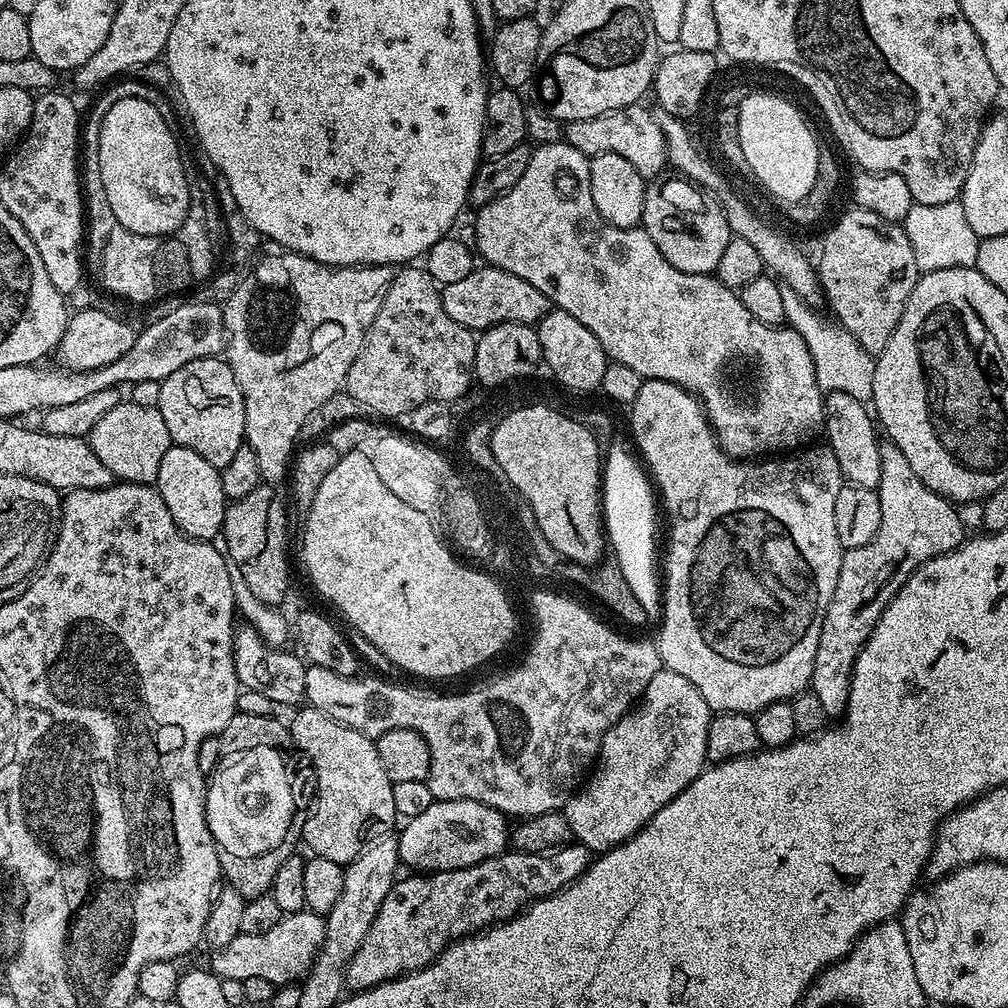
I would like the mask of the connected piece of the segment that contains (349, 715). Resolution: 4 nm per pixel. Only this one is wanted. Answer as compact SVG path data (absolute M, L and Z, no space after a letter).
M532 592L530 602L532 603L532 620L536 623L536 629L532 632L532 641L529 642L524 657L513 668L508 668L505 672L500 672L497 676L492 676L489 680L484 680L481 684L466 689L465 692L427 692L424 688L407 688L404 684L387 684L386 681L375 680L372 676L334 674L334 670L326 670L322 666L308 664L304 669L304 700L322 714L326 714L330 718L358 730L358 734L363 736L375 738L386 734L386 730L398 730L399 728L414 730L418 734L422 734L422 738L426 738L426 742L430 746L430 774L427 781L433 801L469 800L470 802L482 802L486 806L497 808L499 812L504 813L505 817L508 818L513 818L512 816L527 818L563 809L573 792L581 787L582 781L589 775L590 769L595 765L600 755L604 735L644 695L650 678L654 678L654 674L662 671L660 650L653 641L651 644L648 640L627 640L626 637L619 636L614 629L607 628L594 613L587 612L584 609L587 607L577 600L537 595Z

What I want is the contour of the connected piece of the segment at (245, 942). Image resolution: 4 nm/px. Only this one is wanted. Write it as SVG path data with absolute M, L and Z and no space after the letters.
M302 911L290 912L281 915L278 926L266 930L266 934L246 934L241 932L226 946L215 949L211 953L211 971L215 972L221 980L246 978L266 978L273 986L296 984L307 976L316 956L324 945L325 917L316 912Z

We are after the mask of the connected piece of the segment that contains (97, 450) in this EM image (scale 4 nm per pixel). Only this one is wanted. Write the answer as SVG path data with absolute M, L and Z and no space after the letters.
M121 402L118 406L114 406L114 410L106 410L106 414L98 418L98 424L94 426L92 432L88 433L86 439L94 454L112 472L113 477L117 481L130 484L155 485L158 466L162 466L162 458L166 455L166 450L173 447L170 430L166 430L166 422L162 418L160 409L138 406L131 402Z

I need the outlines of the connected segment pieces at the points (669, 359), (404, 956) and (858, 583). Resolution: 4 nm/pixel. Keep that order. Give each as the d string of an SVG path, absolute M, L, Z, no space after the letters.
M565 142L533 147L530 166L526 166L522 178L518 178L518 182L514 182L514 186L510 186L510 190L506 190L500 196L495 196L488 204L479 205L477 212L480 213L476 216L476 244L474 243L479 259L485 265L501 268L518 278L526 278L526 282L530 282L530 286L538 286L538 290L542 290L542 294L546 294L549 305L566 310L566 314L574 314L574 318L578 318L578 322L582 322L582 326L586 326L586 330L590 330L590 334L594 334L594 338L598 338L602 350L607 354L611 363L630 366L630 370L634 370L634 374L638 374L644 380L674 382L687 392L692 393L700 401L700 407L703 408L704 414L708 418L708 427L715 434L717 444L728 456L760 458L765 454L784 454L789 450L796 450L807 445L809 443L807 440L815 432L821 431L824 422L824 396L816 381L814 362L810 358L810 350L806 350L806 342L802 342L802 338L793 328L758 322L758 318L754 318L754 314L750 314L750 310L746 310L746 306L742 306L739 295L716 279L715 275L690 274L670 266L670 262L666 262L666 258L662 258L662 250L658 250L658 246L654 246L654 238L650 238L650 234L646 234L644 227L619 228L613 224L607 224L602 218L602 214L598 214L598 210L594 206L594 194L590 194L588 161L589 157Z
M569 842L562 848L553 848L550 852L518 852L515 850L505 850L498 856L491 856L482 862L478 862L469 868L459 868L458 870L450 870L449 872L433 872L431 874L408 874L408 877L397 879L392 885L392 889L386 894L386 898L382 902L382 906L378 910L378 914L374 918L374 922L370 926L370 930L366 934L366 938L362 938L362 942L358 946L356 953L350 958L348 969L344 971L344 982L349 989L364 992L367 988L378 986L387 980L397 980L399 976L409 976L411 972L417 972L436 961L437 956L452 943L453 940L463 940L465 936L471 936L474 929L483 930L492 927L493 924L502 924L506 920L511 920L513 916L520 915L525 908L534 900L544 900L548 896L555 896L563 888L567 888L570 884L575 884L590 863L590 849L579 842Z
M890 442L881 443L880 454L882 478L878 491L882 502L882 526L866 546L847 549L841 555L838 586L834 586L834 598L824 615L818 650L814 654L810 690L818 694L818 699L822 701L829 718L843 717L844 709L848 707L848 682L852 678L854 662L862 646L868 641L868 635L872 633L878 618L898 594L900 587L920 569L921 564L934 559L935 556L953 552L966 539L966 530L958 518L953 501L945 500L943 496L925 486L922 478L918 478L918 474L910 470L910 462L906 462L906 457L903 456L902 450L898 450L898 446Z

